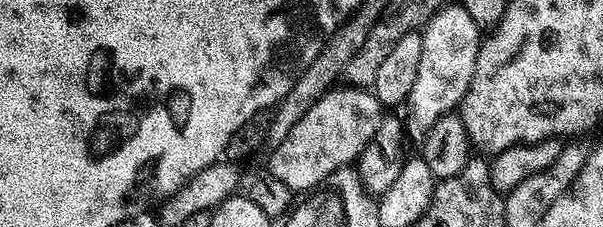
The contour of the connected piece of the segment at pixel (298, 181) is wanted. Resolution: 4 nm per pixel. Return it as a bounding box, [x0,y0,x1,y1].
[267,86,382,194]

